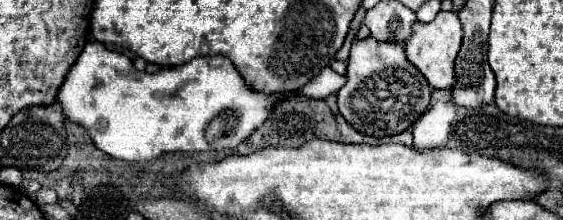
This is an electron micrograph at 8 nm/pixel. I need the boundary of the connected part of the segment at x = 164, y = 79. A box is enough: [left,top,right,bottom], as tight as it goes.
[57,42,285,162]

